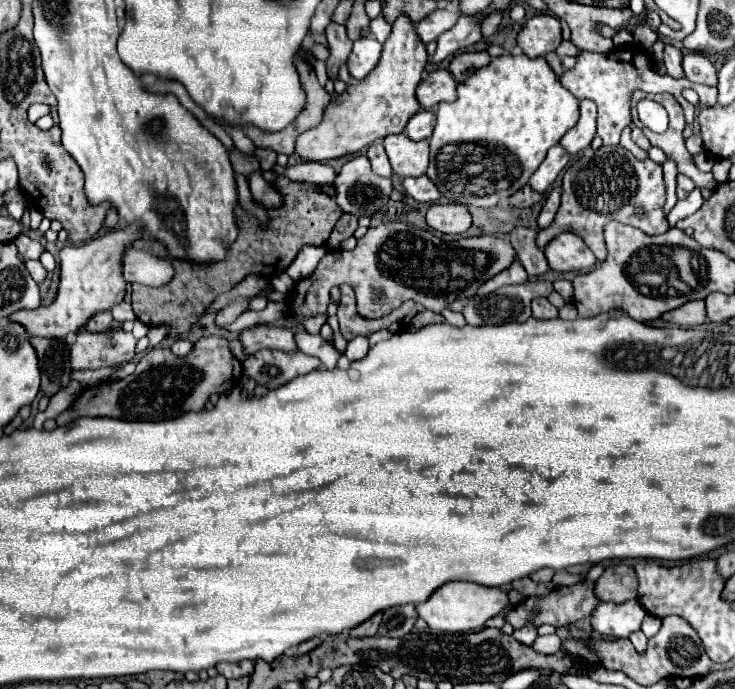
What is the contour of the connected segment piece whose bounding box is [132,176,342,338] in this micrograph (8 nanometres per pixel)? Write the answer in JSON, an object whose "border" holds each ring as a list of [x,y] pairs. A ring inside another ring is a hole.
{"border":[[[278,176],[274,182],[284,196],[284,204],[280,210],[268,210],[270,222],[268,226],[260,226],[258,220],[246,214],[242,208],[236,208],[236,218],[240,224],[240,234],[236,242],[228,248],[228,256],[210,266],[198,266],[184,260],[168,258],[174,268],[174,278],[160,286],[150,288],[142,284],[132,284],[132,308],[140,322],[146,326],[168,326],[168,338],[178,338],[182,332],[186,334],[200,316],[208,310],[208,306],[224,292],[228,292],[234,284],[244,280],[248,274],[262,274],[264,278],[278,276],[284,272],[302,246],[314,244],[324,246],[336,220],[340,218],[342,210],[336,204],[334,186],[316,186],[316,184],[300,184],[292,182],[286,176]]]}

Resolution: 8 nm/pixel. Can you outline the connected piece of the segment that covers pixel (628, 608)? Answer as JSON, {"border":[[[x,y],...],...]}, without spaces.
{"border":[[[628,600],[622,604],[600,602],[592,612],[592,628],[606,638],[628,638],[632,632],[640,630],[646,610],[638,600]]]}

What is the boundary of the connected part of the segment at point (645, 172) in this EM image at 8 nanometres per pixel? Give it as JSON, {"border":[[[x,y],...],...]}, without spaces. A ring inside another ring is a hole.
{"border":[[[600,146],[598,150],[584,152],[564,174],[560,210],[554,218],[554,224],[538,232],[538,246],[544,248],[562,232],[574,232],[602,262],[606,258],[602,230],[608,220],[620,220],[640,228],[646,234],[662,234],[670,228],[664,216],[664,180],[660,164],[652,160],[640,162],[622,146]],[[636,204],[644,206],[644,218],[634,216]]]}

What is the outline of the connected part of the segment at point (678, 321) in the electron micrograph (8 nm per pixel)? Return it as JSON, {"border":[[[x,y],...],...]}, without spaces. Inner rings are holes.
{"border":[[[692,300],[686,302],[684,306],[670,310],[662,316],[664,322],[670,326],[680,326],[680,328],[696,328],[706,322],[706,310],[704,310],[704,300]]]}

